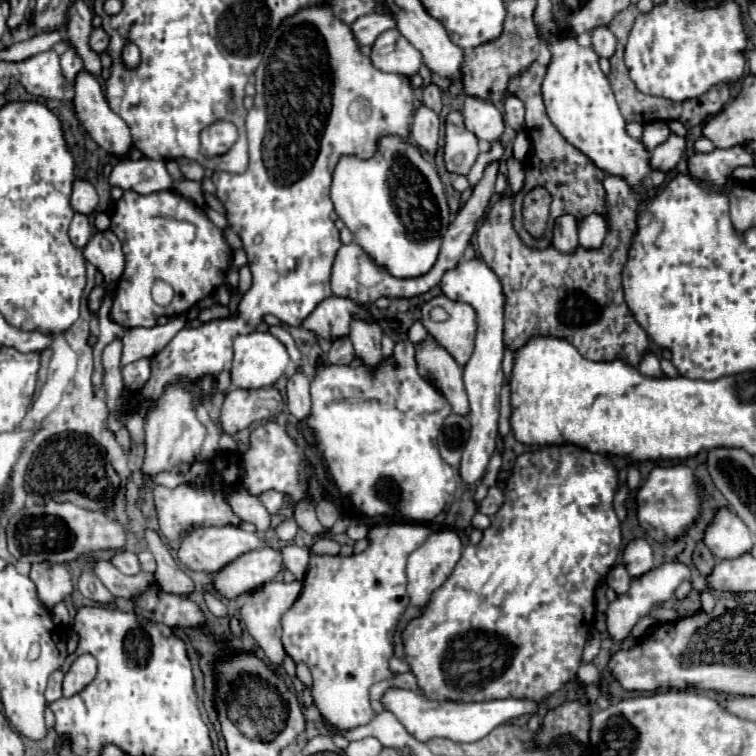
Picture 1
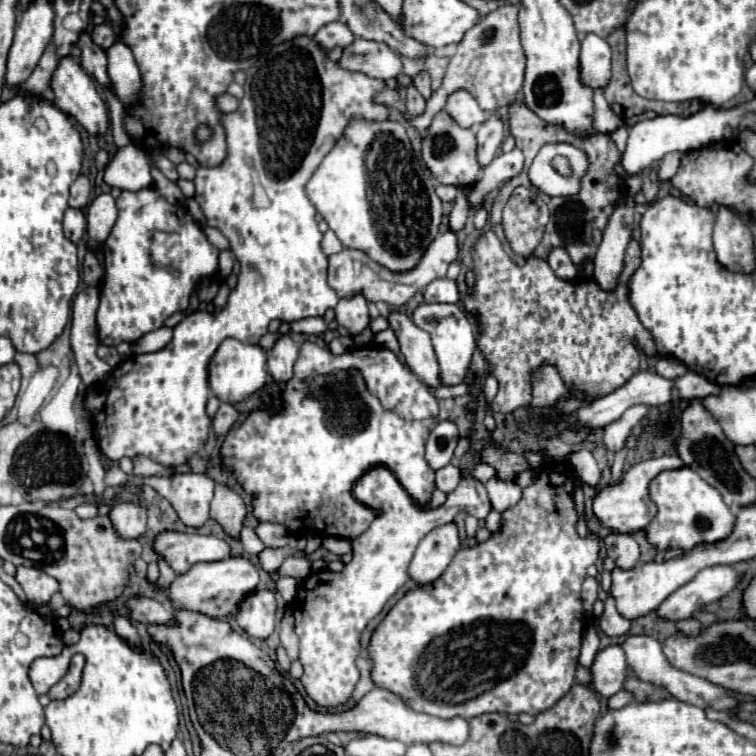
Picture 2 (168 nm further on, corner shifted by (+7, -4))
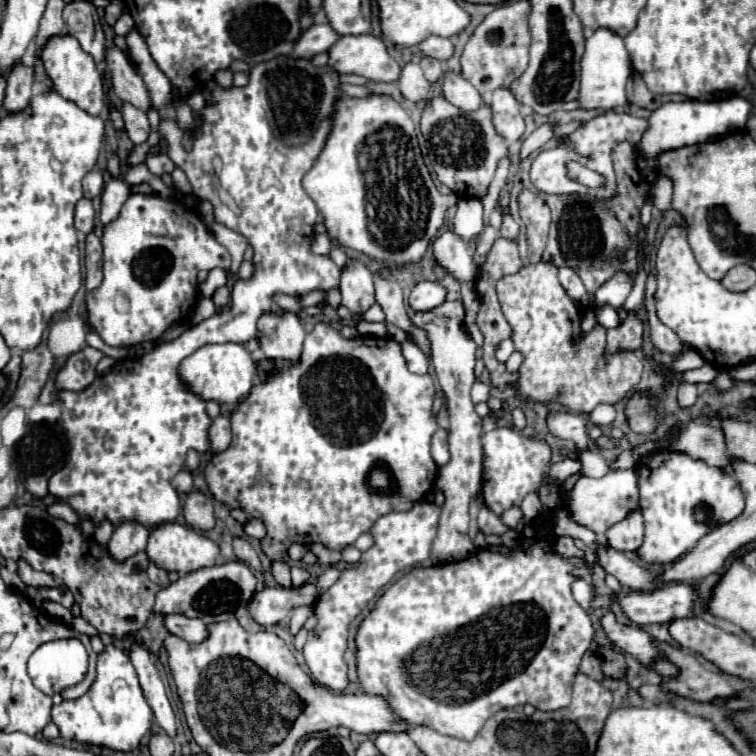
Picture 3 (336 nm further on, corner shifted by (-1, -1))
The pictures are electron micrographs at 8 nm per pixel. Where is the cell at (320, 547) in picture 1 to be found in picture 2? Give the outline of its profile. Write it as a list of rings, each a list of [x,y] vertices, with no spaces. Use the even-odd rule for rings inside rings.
[[[289,556],[289,558],[281,564],[279,572],[271,574],[271,578],[277,580],[277,578],[283,578],[283,576],[293,576],[293,578],[297,578],[299,582],[303,582],[303,580],[309,576],[309,568],[311,568],[311,562],[309,562],[307,556]]]

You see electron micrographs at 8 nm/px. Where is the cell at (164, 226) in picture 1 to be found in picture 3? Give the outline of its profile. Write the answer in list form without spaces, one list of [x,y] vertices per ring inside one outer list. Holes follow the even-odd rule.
[[[131,193],[125,201],[119,217],[103,227],[103,283],[89,291],[85,309],[91,327],[111,347],[131,347],[143,341],[159,339],[173,323],[183,321],[197,303],[197,273],[207,269],[229,269],[229,251],[217,243],[207,225],[195,211],[185,209],[175,199],[163,199],[159,195]]]

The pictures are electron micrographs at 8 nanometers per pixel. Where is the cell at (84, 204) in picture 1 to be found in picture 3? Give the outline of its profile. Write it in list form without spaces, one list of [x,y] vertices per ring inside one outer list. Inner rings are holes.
[[[93,169],[83,177],[83,197],[95,199],[101,195],[101,191],[103,191],[103,175],[101,171]]]

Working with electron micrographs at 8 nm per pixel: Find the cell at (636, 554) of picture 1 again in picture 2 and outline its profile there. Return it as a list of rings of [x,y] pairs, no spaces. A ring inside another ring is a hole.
[[[609,534],[605,538],[605,548],[607,548],[607,556],[621,570],[631,570],[639,564],[639,558],[641,558],[639,544],[629,534]]]

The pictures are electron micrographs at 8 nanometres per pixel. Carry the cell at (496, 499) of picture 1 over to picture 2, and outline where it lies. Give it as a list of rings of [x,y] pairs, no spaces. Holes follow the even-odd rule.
[[[383,466],[371,468],[369,472],[365,472],[365,476],[361,476],[361,480],[357,480],[357,484],[353,488],[353,494],[359,496],[359,492],[365,492],[365,496],[363,496],[365,506],[379,508],[381,514],[371,522],[371,526],[361,536],[357,536],[353,540],[353,560],[349,564],[345,564],[345,568],[341,572],[329,572],[329,570],[313,572],[309,578],[305,578],[299,584],[297,594],[293,598],[295,634],[299,636],[299,662],[303,666],[301,684],[303,684],[305,692],[309,694],[309,698],[313,698],[315,704],[319,704],[323,708],[343,706],[353,696],[353,690],[355,690],[355,686],[359,682],[359,676],[361,676],[359,668],[355,664],[355,660],[359,658],[361,634],[367,628],[367,624],[383,612],[385,604],[395,596],[395,592],[409,580],[407,566],[409,566],[409,562],[415,554],[415,548],[417,548],[419,540],[425,538],[433,528],[453,522],[453,518],[459,510],[463,510],[467,514],[473,514],[479,520],[487,518],[487,514],[491,512],[491,502],[489,502],[487,490],[475,478],[461,480],[459,486],[451,494],[447,494],[447,502],[437,510],[419,508],[413,502],[413,498],[401,488],[397,478]]]

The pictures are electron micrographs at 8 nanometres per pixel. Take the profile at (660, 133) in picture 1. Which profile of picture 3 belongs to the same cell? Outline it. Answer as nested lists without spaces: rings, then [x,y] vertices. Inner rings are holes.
[[[731,97],[723,101],[681,101],[681,103],[665,103],[653,111],[649,117],[649,129],[639,143],[637,165],[647,177],[647,181],[655,181],[655,157],[661,151],[679,149],[685,145],[697,145],[705,141],[715,141],[727,133],[739,131],[745,127],[747,117],[751,115],[751,103],[741,97]]]

